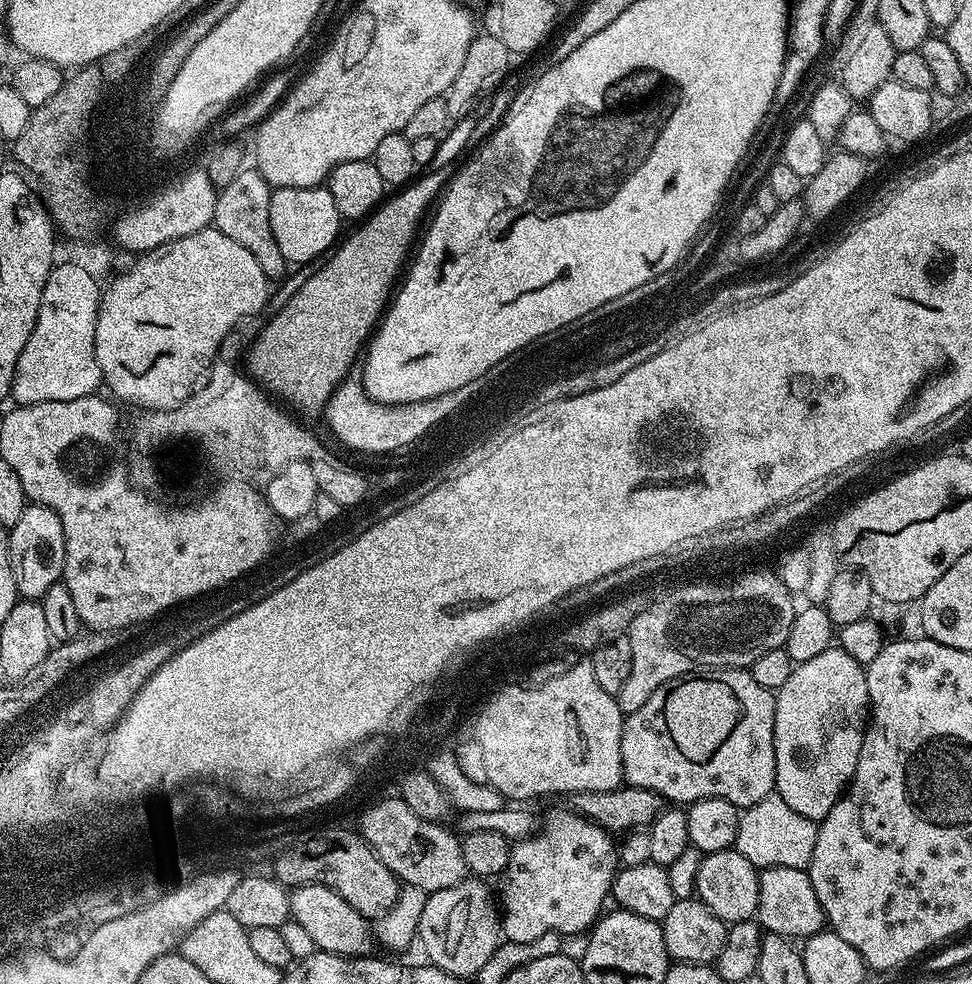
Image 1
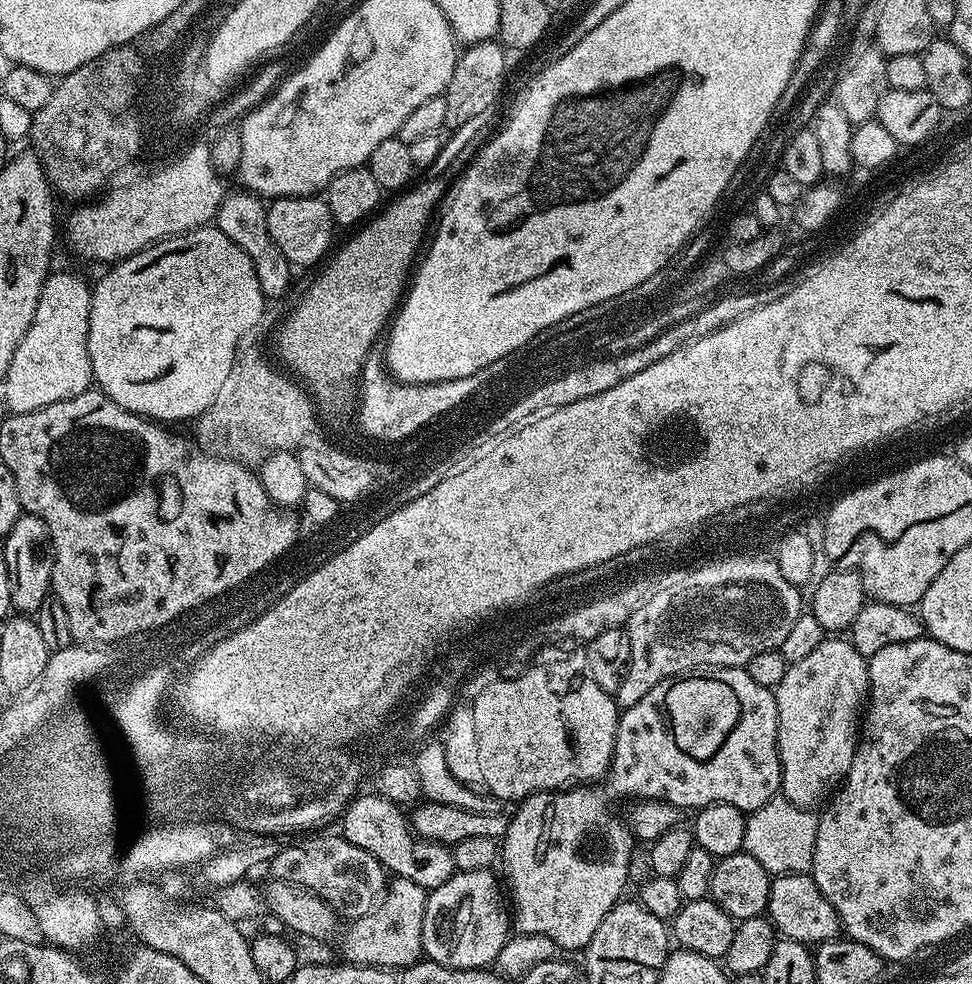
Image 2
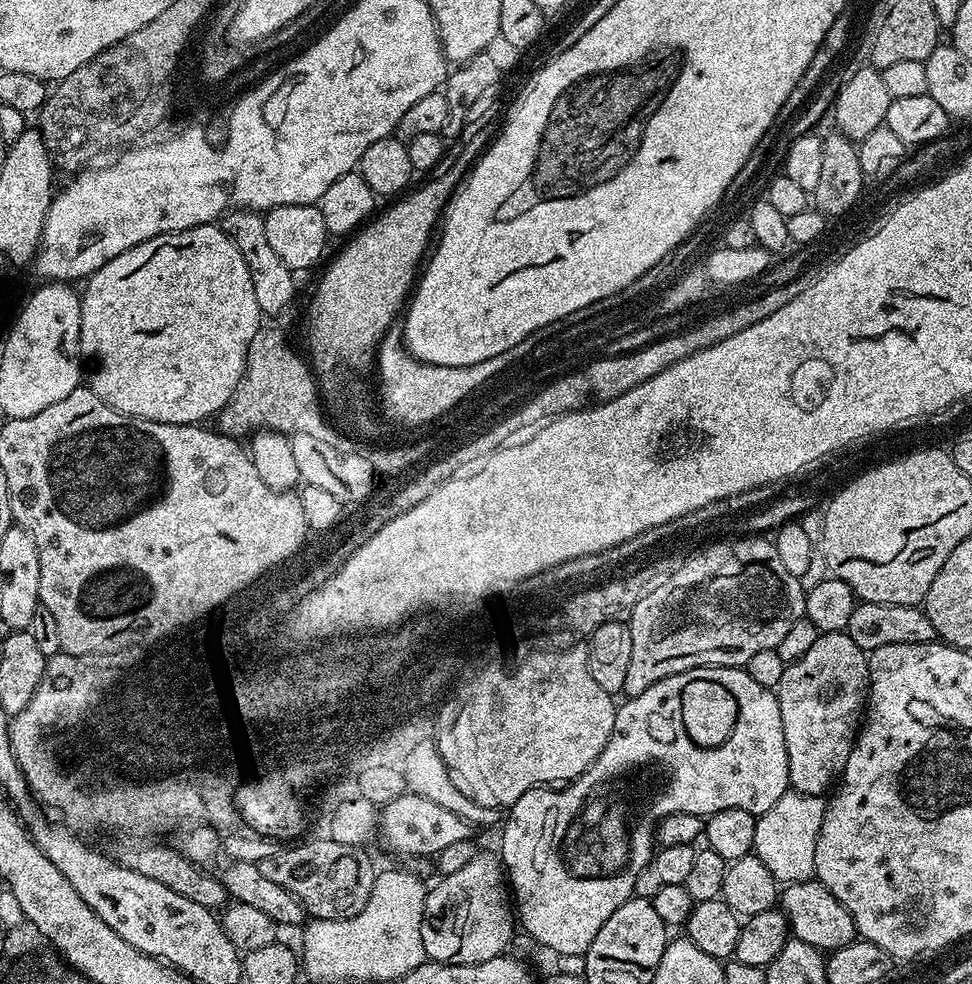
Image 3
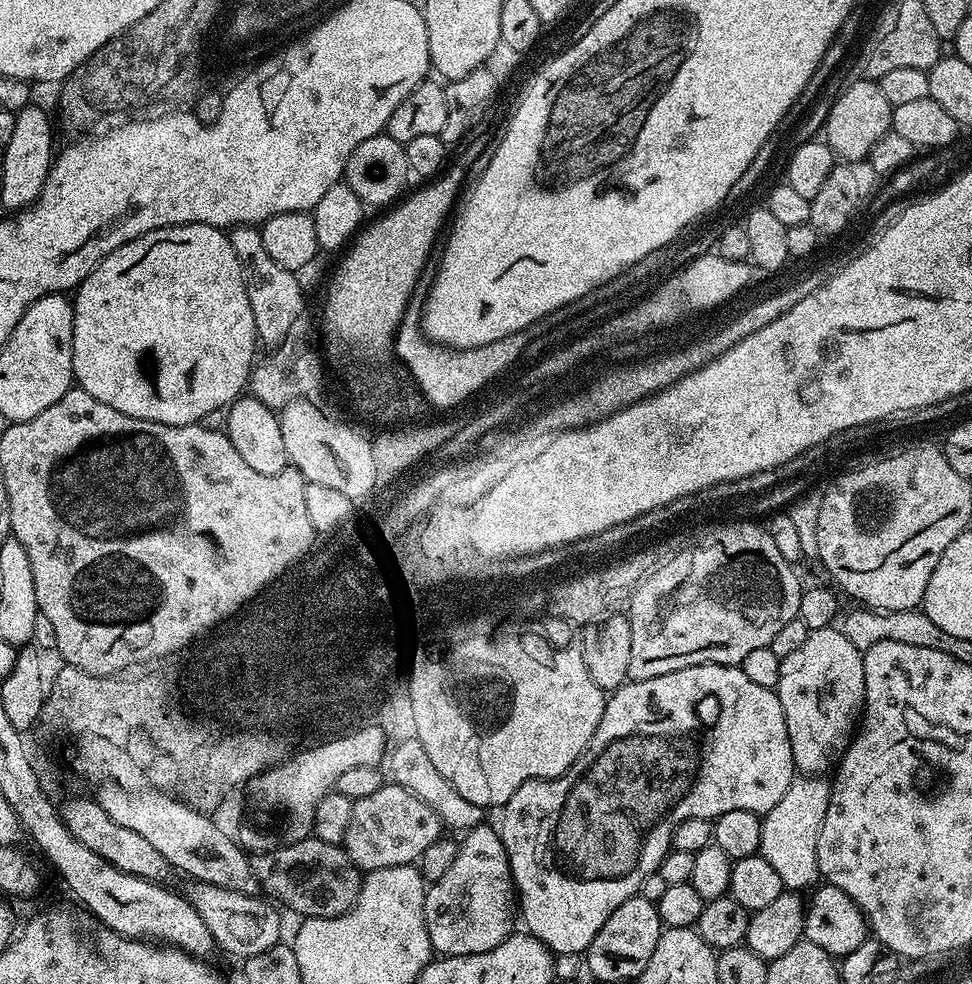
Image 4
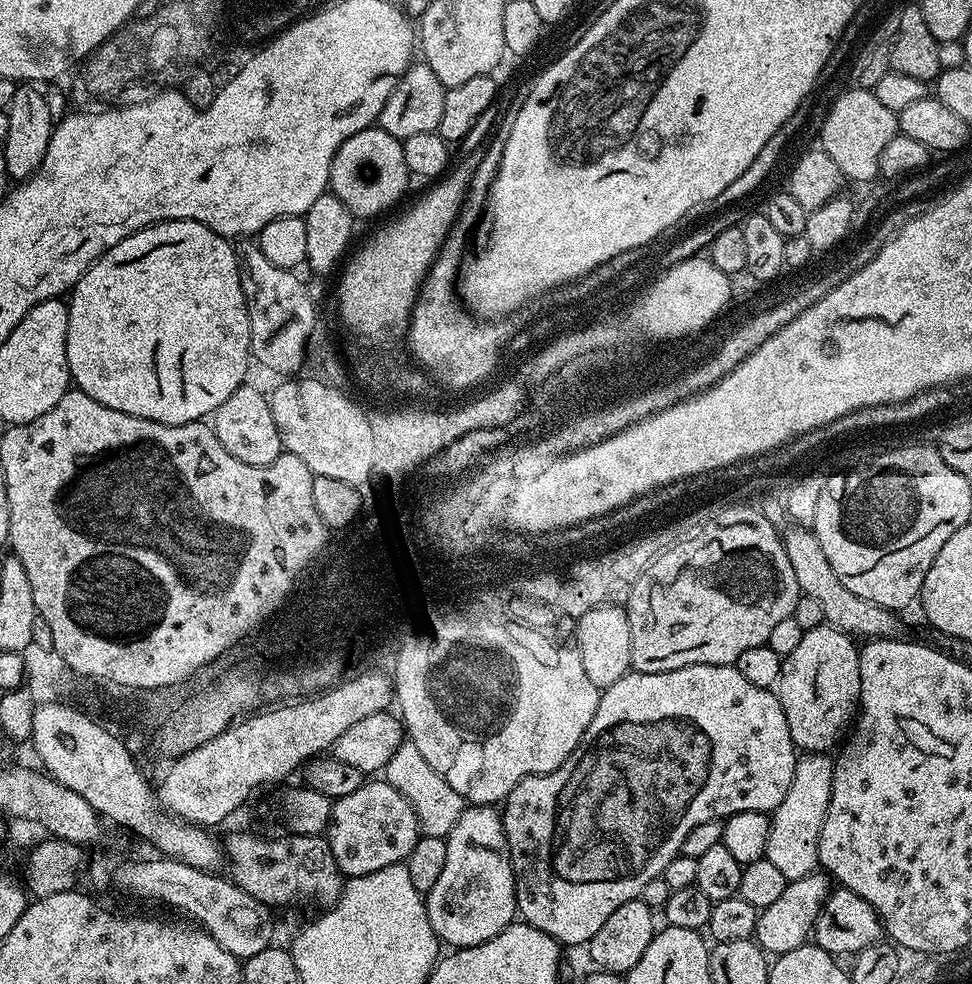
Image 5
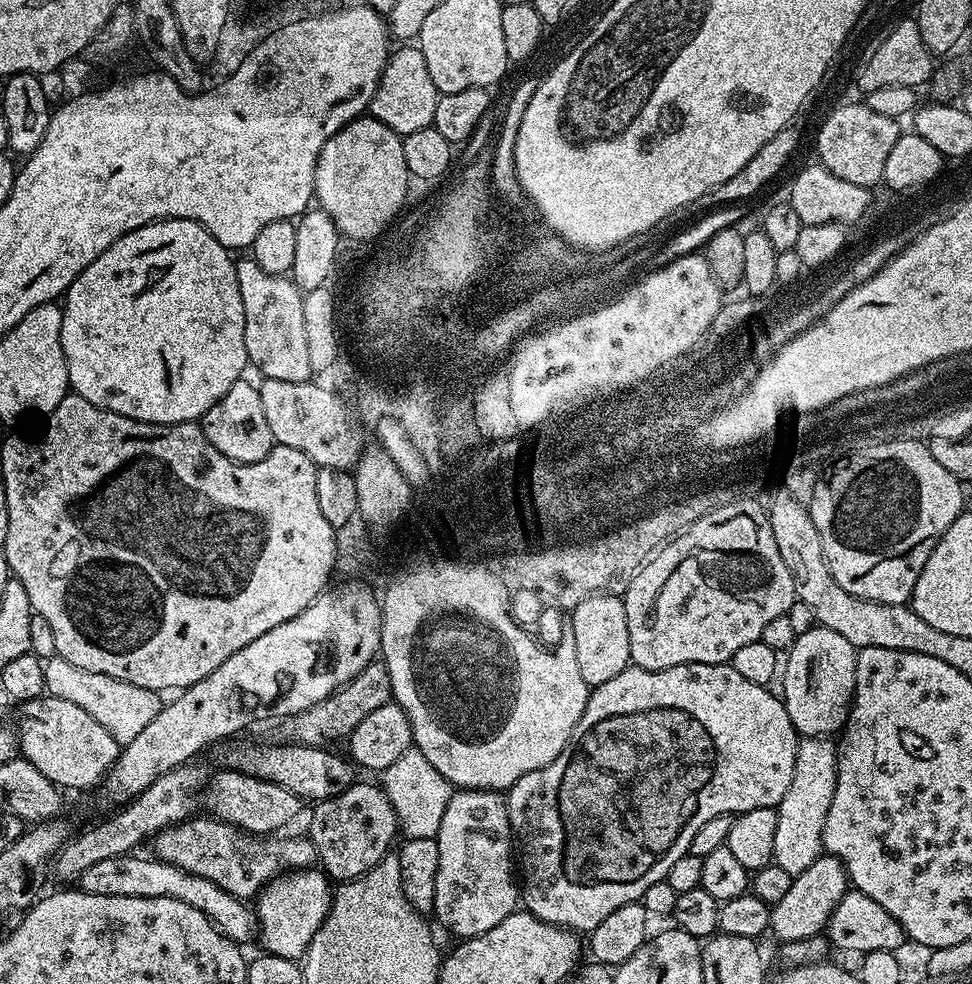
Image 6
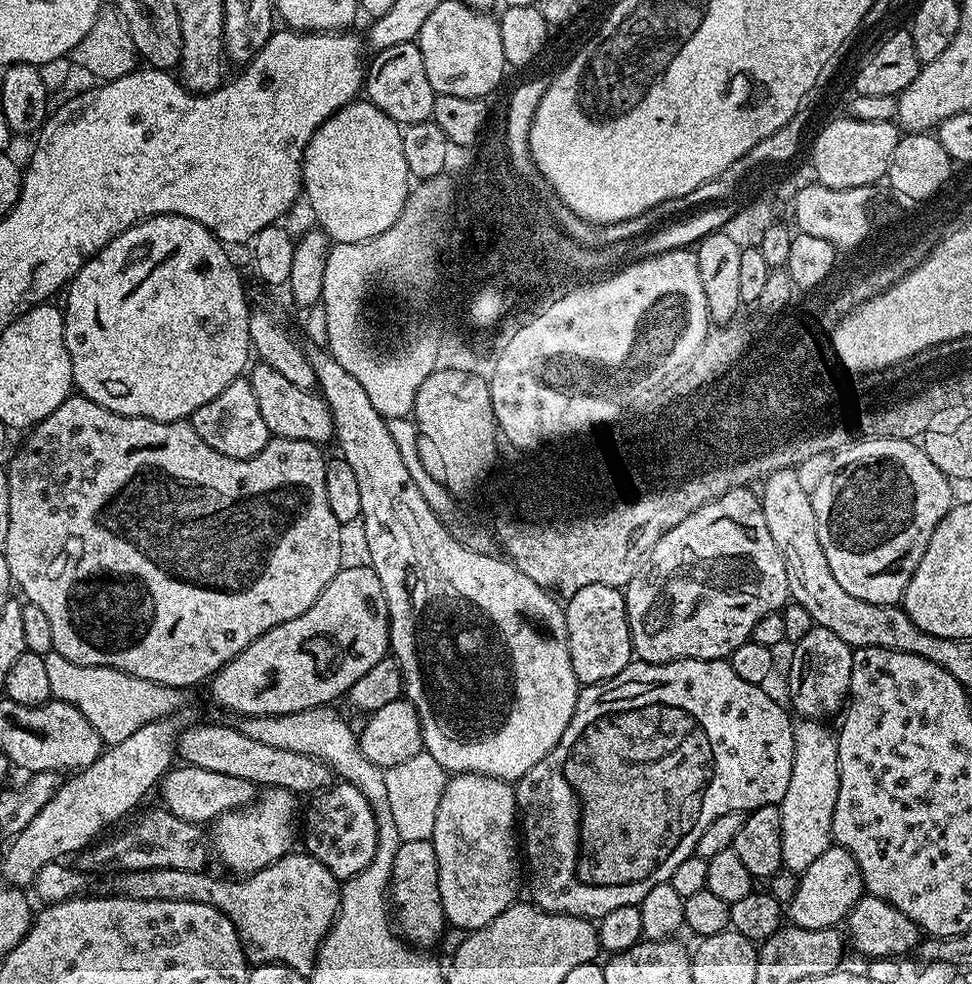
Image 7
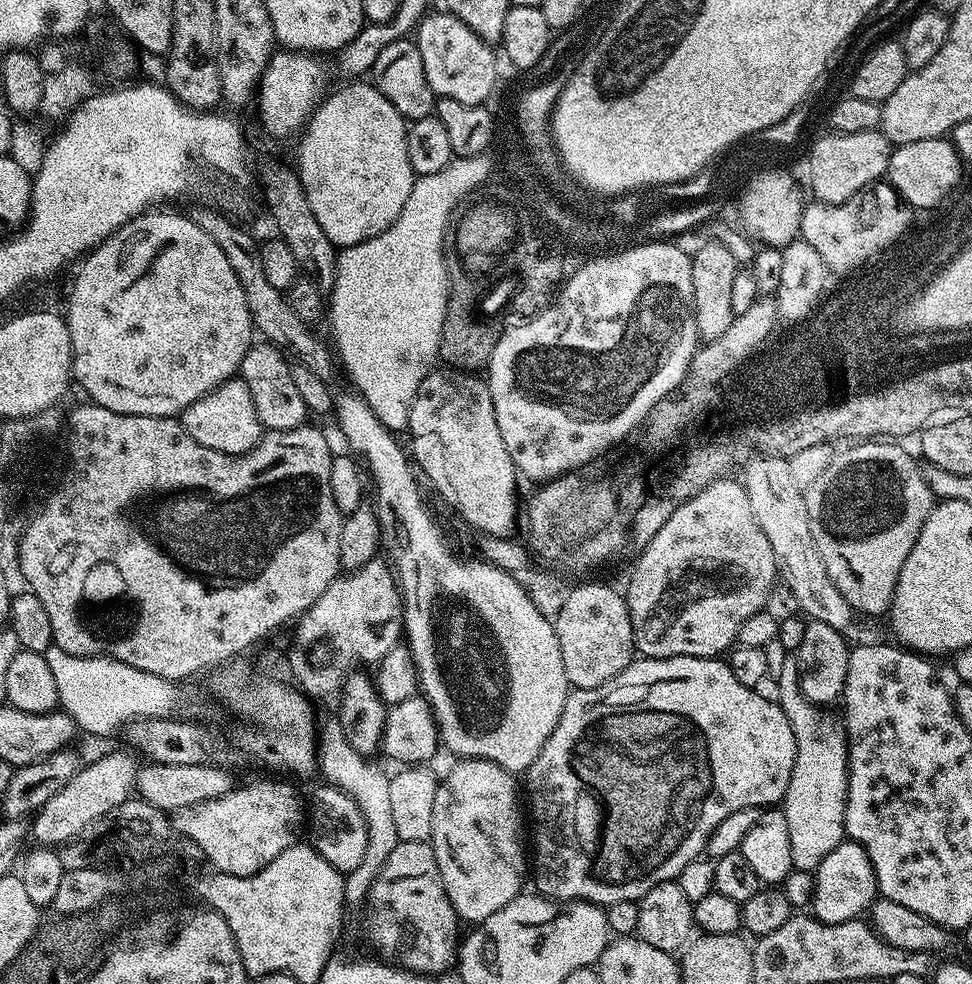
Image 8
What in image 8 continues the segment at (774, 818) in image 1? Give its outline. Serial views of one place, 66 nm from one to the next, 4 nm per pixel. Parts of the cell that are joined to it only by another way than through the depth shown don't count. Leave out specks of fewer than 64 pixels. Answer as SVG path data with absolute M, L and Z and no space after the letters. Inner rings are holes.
M789 658L782 662L782 675L774 682L774 699L780 705L782 714L786 714L786 722L790 722L790 730L794 734L796 753L794 754L794 770L790 774L790 786L786 790L782 807L786 814L786 826L790 826L790 858L793 869L797 872L815 873L816 867L845 839L844 807L846 806L846 790L848 789L848 737L844 735L844 725L827 707L811 704L800 692L800 671L796 660Z

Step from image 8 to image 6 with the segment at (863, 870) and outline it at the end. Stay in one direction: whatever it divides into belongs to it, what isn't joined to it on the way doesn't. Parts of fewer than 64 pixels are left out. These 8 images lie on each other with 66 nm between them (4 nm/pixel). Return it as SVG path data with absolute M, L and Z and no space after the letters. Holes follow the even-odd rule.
M822 854L813 862L806 870L802 870L802 874L792 877L792 885L790 891L782 897L782 902L771 905L772 910L772 926L771 935L777 936L777 941L787 942L789 940L805 940L811 936L819 936L827 929L830 914L834 914L834 906L838 906L838 902L842 902L842 898L850 890L850 881L848 872L844 869L844 864L838 858Z

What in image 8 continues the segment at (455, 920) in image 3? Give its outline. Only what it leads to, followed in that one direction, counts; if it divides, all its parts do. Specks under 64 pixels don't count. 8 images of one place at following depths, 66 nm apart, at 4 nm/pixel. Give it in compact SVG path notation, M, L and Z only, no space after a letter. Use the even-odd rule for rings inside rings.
M460 758L455 763L436 786L430 843L442 878L442 886L456 915L464 922L479 922L502 910L502 906L521 895L525 887L524 840L520 837L522 796L521 793L520 796L516 793L517 777L494 762Z

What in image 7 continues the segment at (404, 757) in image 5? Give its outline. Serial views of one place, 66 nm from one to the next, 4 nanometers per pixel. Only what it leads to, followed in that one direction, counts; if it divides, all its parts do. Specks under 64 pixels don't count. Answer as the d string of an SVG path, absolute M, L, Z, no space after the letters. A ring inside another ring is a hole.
M421 750L412 758L385 769L386 796L393 812L394 826L397 827L401 843L432 839L434 818L437 817L438 803L444 793L448 774L429 752Z

